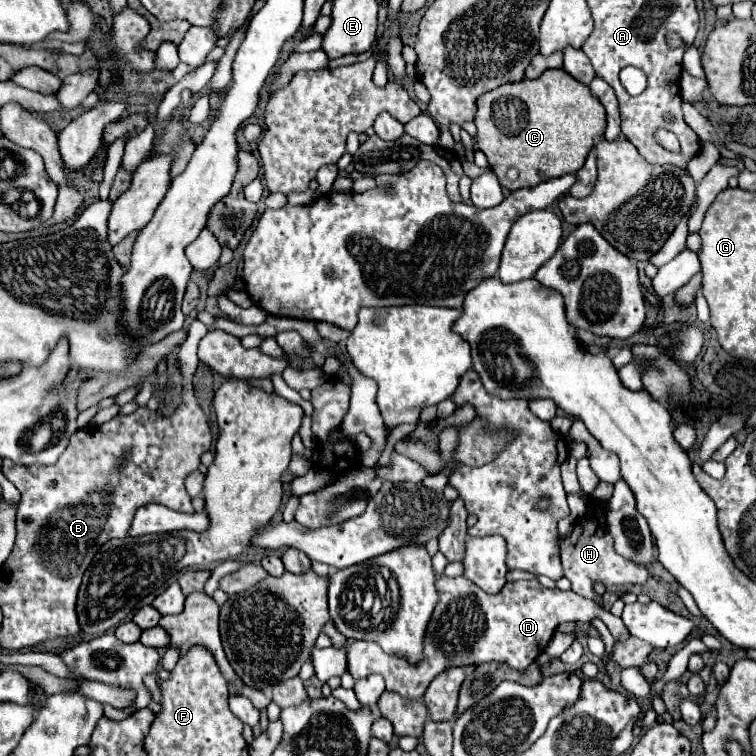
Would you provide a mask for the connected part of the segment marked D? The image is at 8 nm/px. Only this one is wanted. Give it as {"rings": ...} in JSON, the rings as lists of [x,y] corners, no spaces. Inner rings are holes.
{"rings":[[[442,575],[436,579],[436,589],[440,593],[440,601],[434,609],[424,639],[426,659],[418,665],[410,665],[402,657],[384,655],[376,643],[356,641],[348,647],[348,673],[354,679],[364,679],[378,673],[386,679],[388,691],[396,691],[406,699],[420,699],[430,681],[446,667],[502,661],[512,669],[524,671],[544,651],[556,627],[564,621],[590,623],[592,619],[601,619],[616,641],[625,641],[630,636],[622,619],[605,611],[598,603],[580,597],[574,591],[546,589],[536,579],[510,581],[498,595],[488,595],[466,577]]]}

